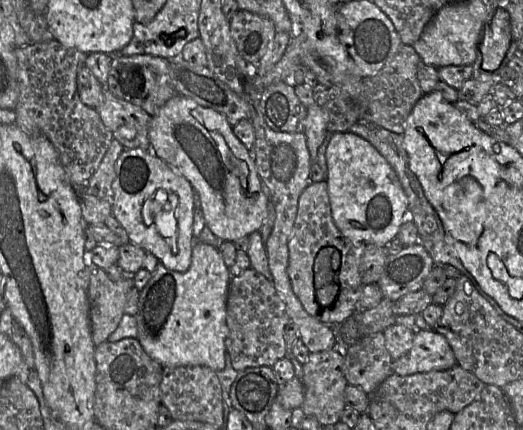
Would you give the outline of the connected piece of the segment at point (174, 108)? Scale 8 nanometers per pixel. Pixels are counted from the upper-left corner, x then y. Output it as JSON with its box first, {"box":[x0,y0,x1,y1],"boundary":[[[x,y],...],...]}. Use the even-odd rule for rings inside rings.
{"box":[148,93,268,242],"boundary":[[[177,93],[152,116],[148,135],[151,151],[191,183],[206,227],[219,240],[234,242],[261,229],[268,215],[268,198],[262,190],[262,181],[251,150],[236,137],[232,127],[221,113],[203,107],[194,100]]]}

